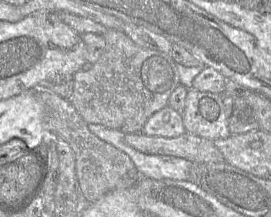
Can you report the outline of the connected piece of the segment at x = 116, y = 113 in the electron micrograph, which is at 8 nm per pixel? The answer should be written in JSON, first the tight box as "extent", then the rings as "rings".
{"extent":[68,29,180,134],"rings":[[[107,29],[106,32],[103,34],[103,37],[106,43],[103,55],[95,64],[93,64],[93,67],[90,70],[84,71],[81,69],[74,74],[72,79],[73,92],[68,100],[75,107],[77,112],[81,115],[81,117],[87,124],[99,124],[110,129],[120,130],[125,134],[142,133],[143,127],[148,118],[152,116],[155,112],[168,105],[168,99],[171,93],[180,84],[176,62],[172,59],[170,54],[166,54],[155,49],[148,49],[138,46],[123,31]]]}

